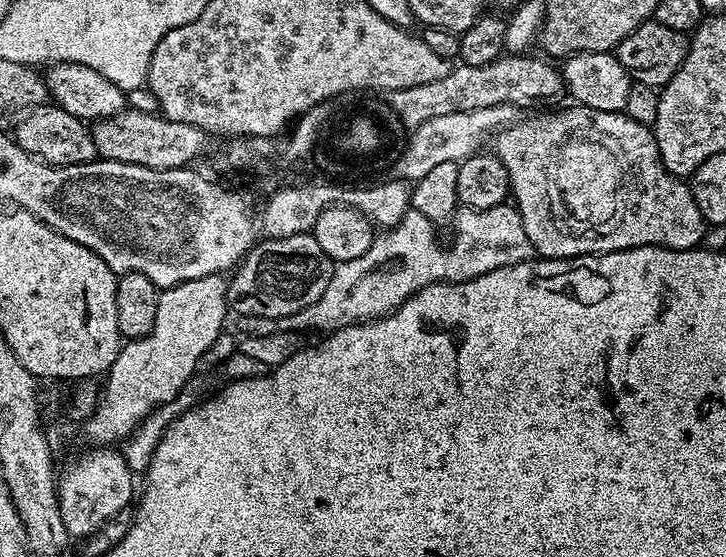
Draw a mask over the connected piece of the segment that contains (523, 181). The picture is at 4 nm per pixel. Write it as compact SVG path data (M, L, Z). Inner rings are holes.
M573 103L572 108L564 108L561 112L544 110L541 116L528 116L517 119L516 123L497 132L494 137L494 154L506 166L508 186L514 197L514 207L520 212L522 226L526 226L526 238L530 238L533 249L541 257L554 260L565 260L568 256L594 256L601 252L617 252L638 246L654 246L655 248L694 248L701 243L706 229L706 221L702 210L698 210L698 202L694 202L691 187L681 177L672 176L664 168L662 158L658 154L658 142L655 131L647 124L634 122L623 112L603 112L586 108L583 104Z

